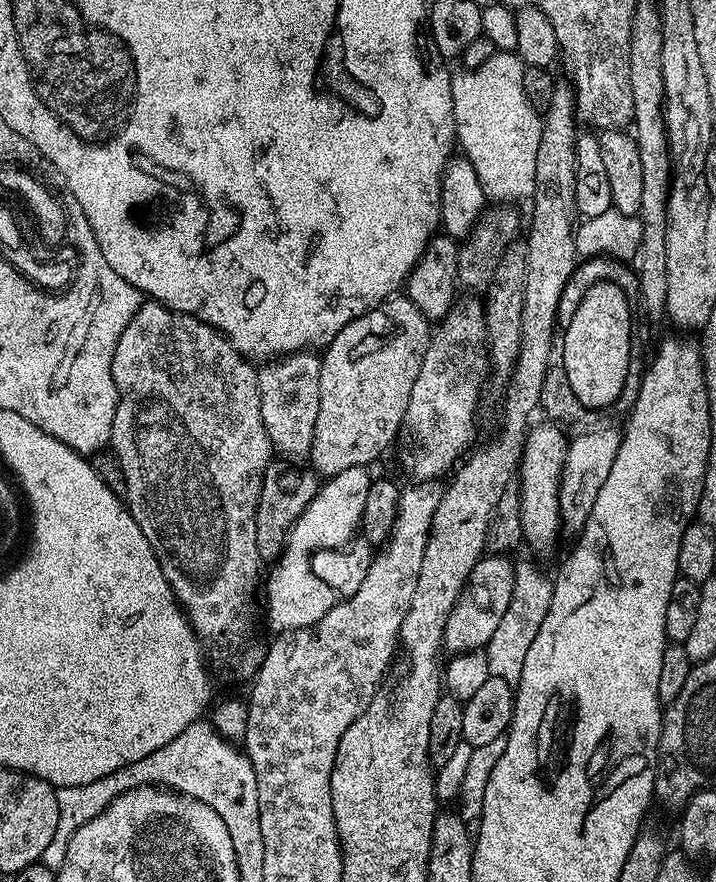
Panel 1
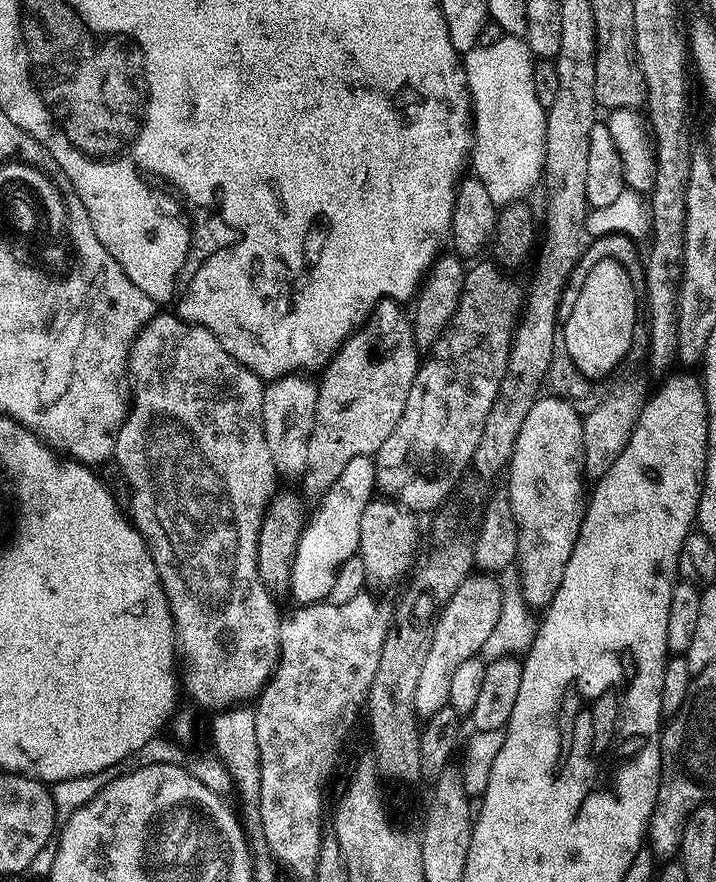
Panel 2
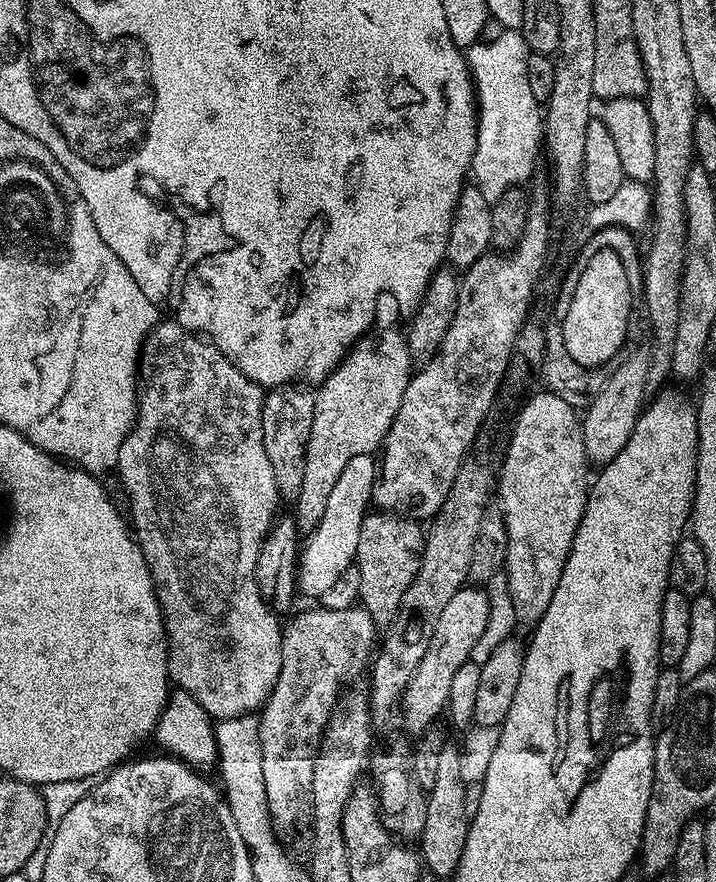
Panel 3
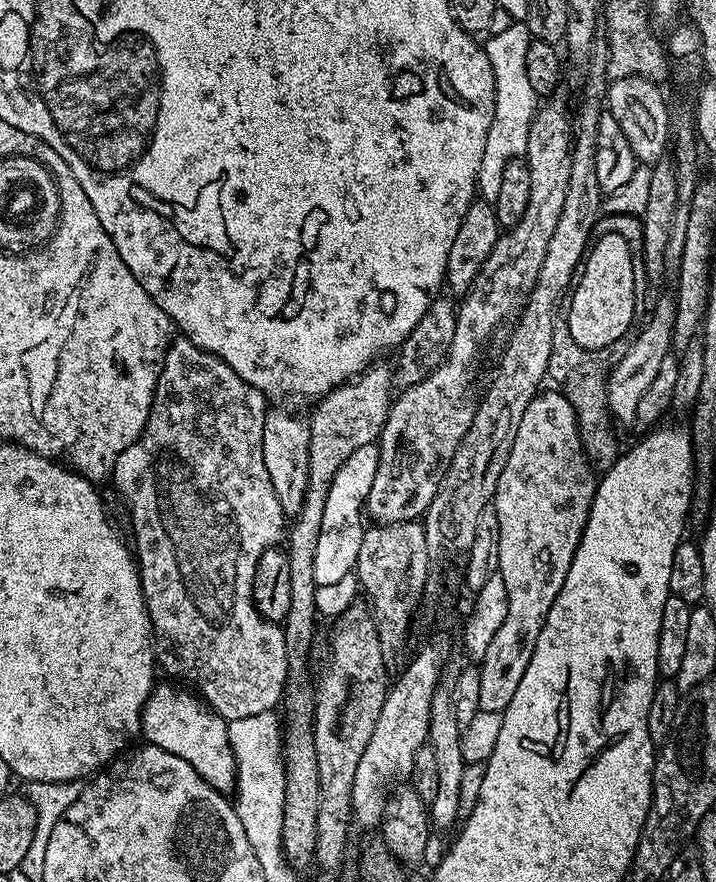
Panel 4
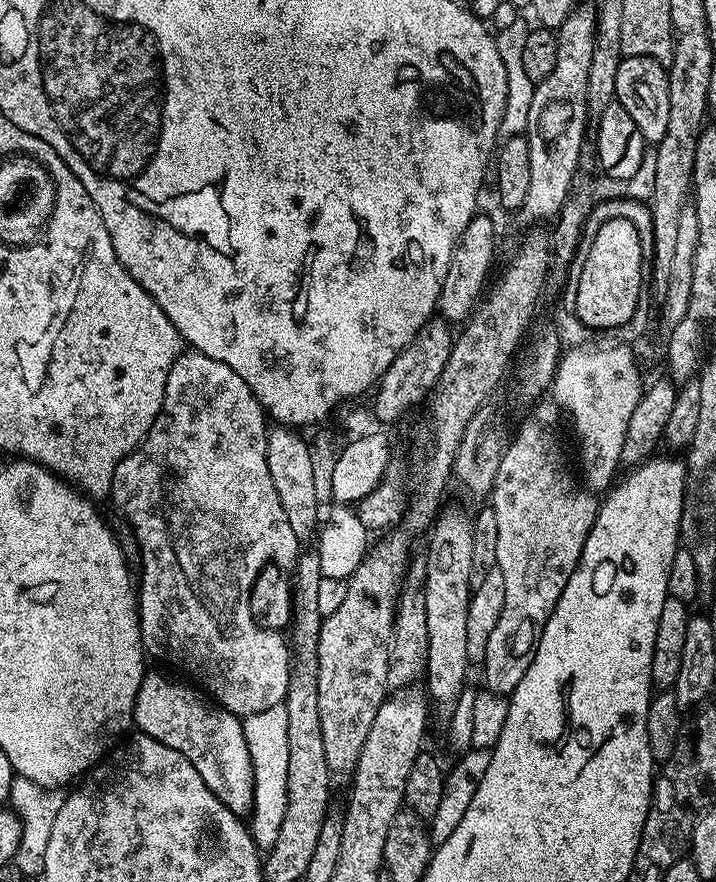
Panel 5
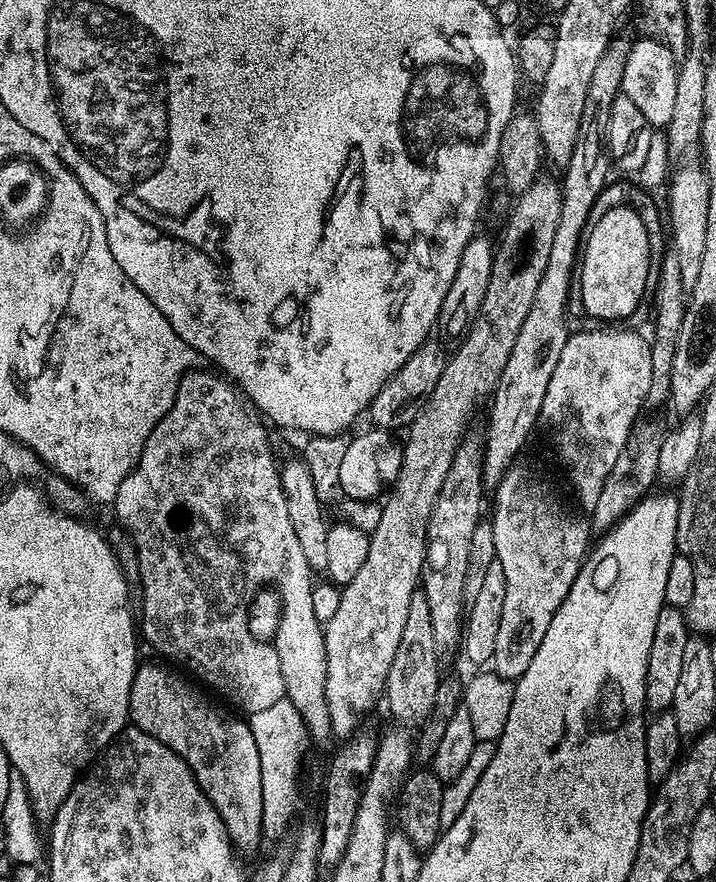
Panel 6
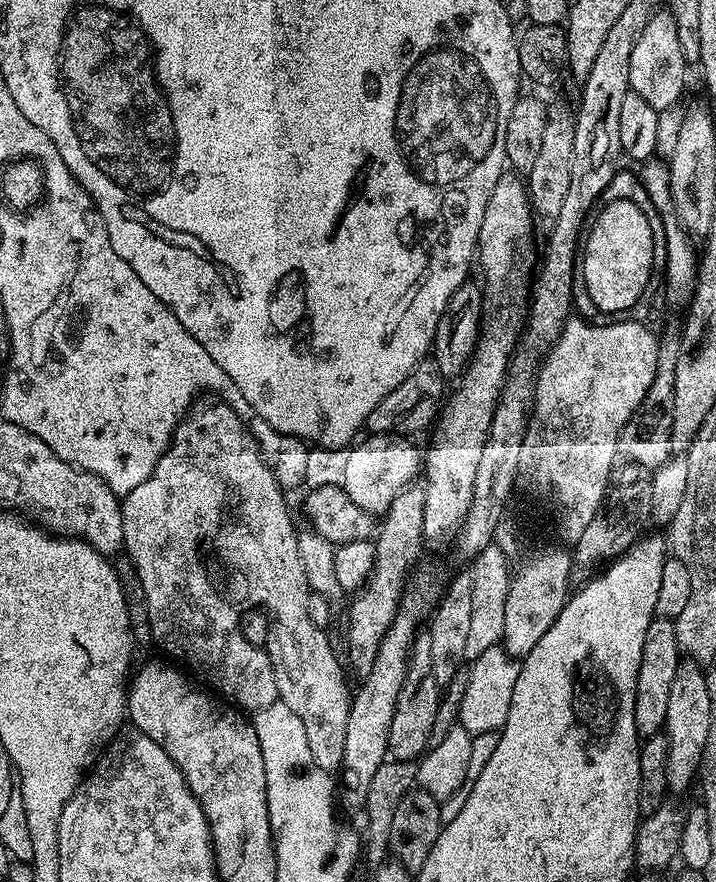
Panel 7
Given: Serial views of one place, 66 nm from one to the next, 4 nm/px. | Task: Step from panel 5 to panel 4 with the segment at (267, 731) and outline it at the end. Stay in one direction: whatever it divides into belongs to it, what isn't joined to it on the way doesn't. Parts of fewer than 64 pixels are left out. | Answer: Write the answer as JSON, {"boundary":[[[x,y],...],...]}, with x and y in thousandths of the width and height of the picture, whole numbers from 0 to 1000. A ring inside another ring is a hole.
{"boundary":[[[384,806],[318,817],[321,846],[330,861],[327,915],[338,937],[348,941],[385,941],[391,933],[391,909],[397,906],[394,816]]]}

